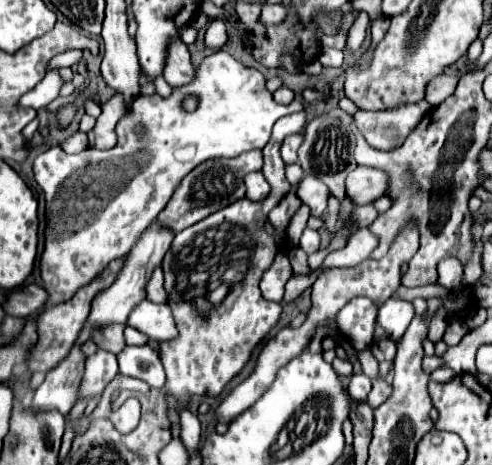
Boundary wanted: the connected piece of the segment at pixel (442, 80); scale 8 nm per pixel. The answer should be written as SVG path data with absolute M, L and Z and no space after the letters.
M461 69L457 75L441 75L441 77L435 77L433 83L427 85L427 95L425 95L425 101L429 101L431 107L439 107L449 95L453 95L455 87L457 87L457 81L459 77L467 73L465 69Z

